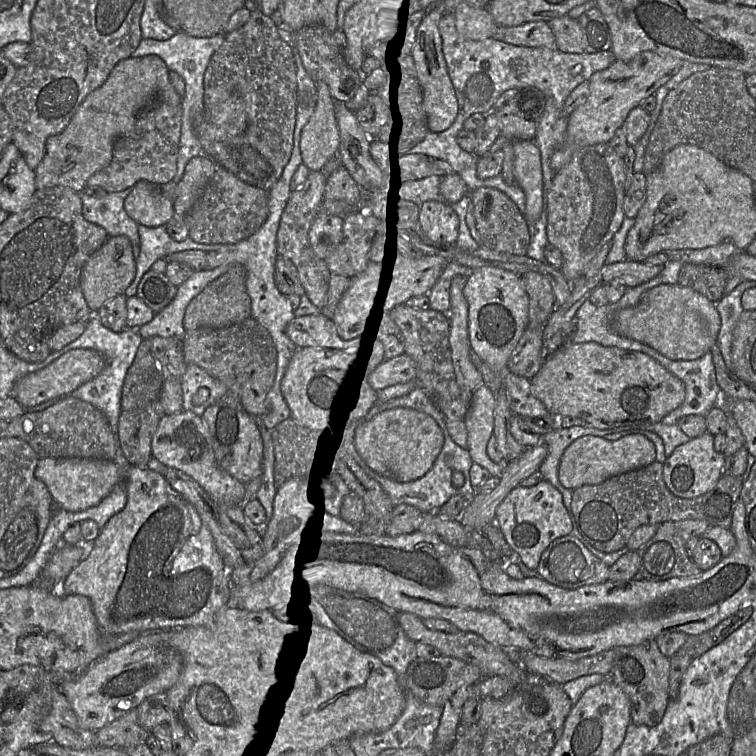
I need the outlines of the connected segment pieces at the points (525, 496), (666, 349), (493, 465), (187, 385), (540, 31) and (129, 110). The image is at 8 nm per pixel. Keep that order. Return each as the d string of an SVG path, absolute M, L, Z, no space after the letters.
M546 480L531 487L518 485L512 489L497 507L495 523L511 549L531 570L537 569L544 550L551 542L572 532L572 521L562 493Z
M662 284L641 295L638 304L617 311L611 329L642 342L671 360L695 360L717 343L721 320L715 303L689 287Z
M482 384L472 394L471 403L464 417L467 429L467 449L474 463L501 477L504 464L492 461L487 454L487 444L494 431L495 394Z
M189 364L181 379L183 409L201 417L205 409L214 404L227 391L227 386L201 367Z
M546 21L527 22L519 26L499 26L492 38L517 46L558 49L554 33Z
M156 55L131 56L119 61L105 82L84 98L67 127L47 138L45 155L35 169L36 188L64 186L81 192L90 176L110 164L116 139L133 133L141 111L153 101L181 106L181 96L169 82L169 71Z

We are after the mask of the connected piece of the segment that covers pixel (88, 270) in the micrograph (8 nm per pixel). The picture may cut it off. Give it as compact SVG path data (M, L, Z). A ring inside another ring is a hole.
M110 236L86 261L81 273L81 290L90 310L95 313L108 300L124 294L136 274L132 245L126 236Z

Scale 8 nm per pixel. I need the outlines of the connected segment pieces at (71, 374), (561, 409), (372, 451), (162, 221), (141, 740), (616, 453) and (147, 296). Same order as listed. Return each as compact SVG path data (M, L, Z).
M94 349L68 351L45 368L21 377L14 385L12 396L25 409L51 399L69 396L82 384L100 374L106 366L105 357Z
M596 342L566 345L545 359L539 371L529 380L533 395L551 414L581 418L588 426L597 429L633 427L660 422L685 399L683 382L647 354L615 346L602 346Z
M397 408L365 423L359 433L360 456L367 466L380 475L406 483L427 474L444 445L444 435L436 420L421 411Z
M139 181L130 190L124 200L124 210L138 225L158 227L166 225L175 215L173 201L168 198L159 185L149 181Z
M136 708L93 732L97 745L120 748L144 744L150 734L139 724Z
M632 434L616 441L586 435L574 440L563 452L558 477L561 484L570 490L583 485L596 485L606 479L628 471L646 467L655 461L655 446L645 436Z
M149 270L141 278L135 296L156 314L173 300L177 289L164 273Z

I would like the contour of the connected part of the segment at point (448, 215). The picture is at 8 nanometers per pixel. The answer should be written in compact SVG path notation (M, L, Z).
M428 201L421 207L420 226L424 235L439 245L455 245L460 220L449 203Z

